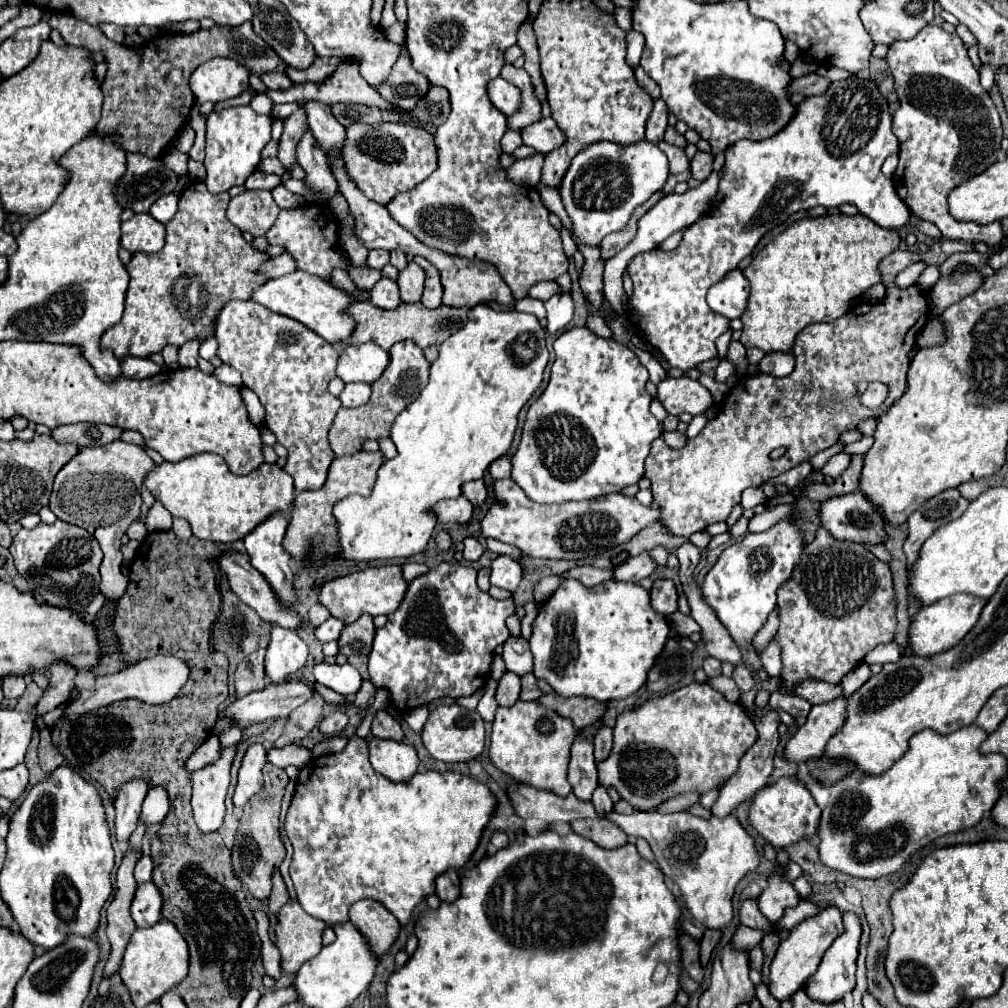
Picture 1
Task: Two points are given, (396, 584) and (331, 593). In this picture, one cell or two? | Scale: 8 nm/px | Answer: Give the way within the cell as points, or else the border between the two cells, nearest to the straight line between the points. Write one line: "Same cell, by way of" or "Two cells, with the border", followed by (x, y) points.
Same cell, by way of (372, 594), (328, 586)

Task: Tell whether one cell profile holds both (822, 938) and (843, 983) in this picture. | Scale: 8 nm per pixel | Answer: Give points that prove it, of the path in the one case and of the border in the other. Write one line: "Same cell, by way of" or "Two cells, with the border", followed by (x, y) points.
Two cells, with the border (804, 988), (805, 983), (817, 972), (827, 949), (831, 947), (833, 941), (844, 931), (842, 912)

